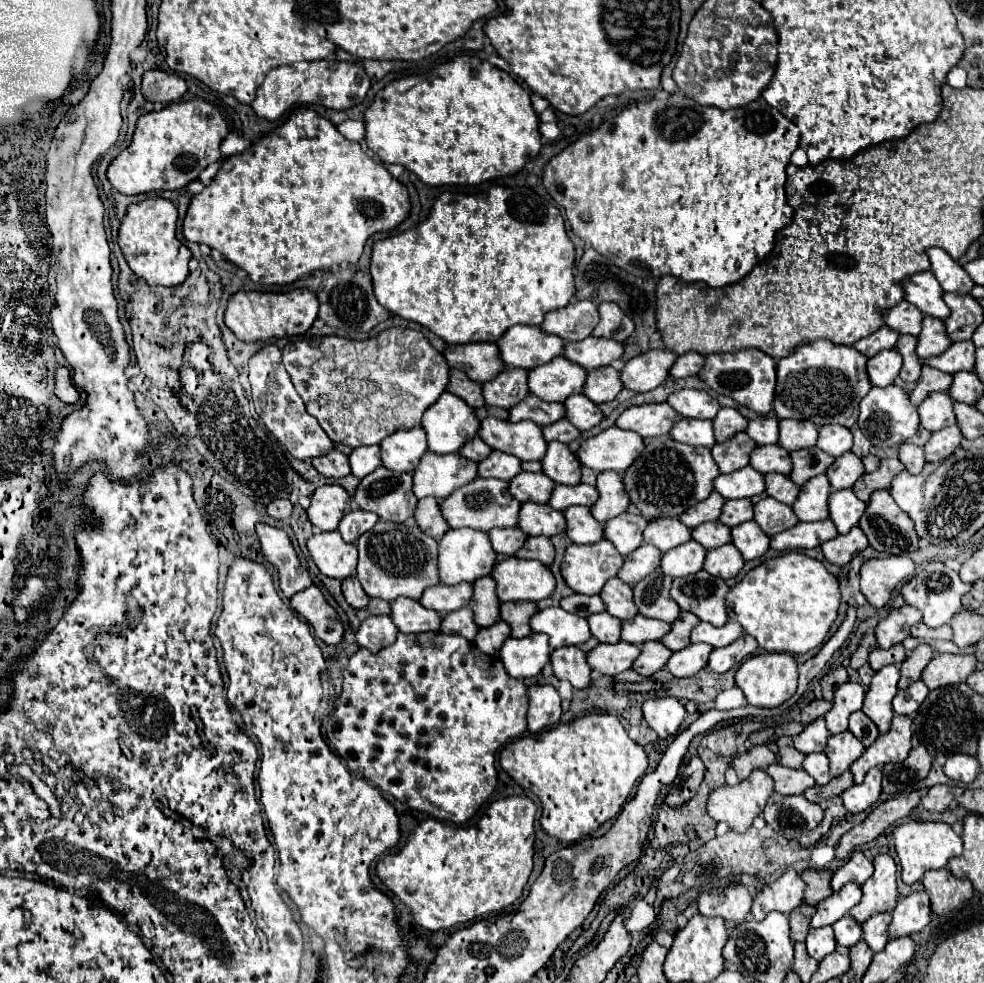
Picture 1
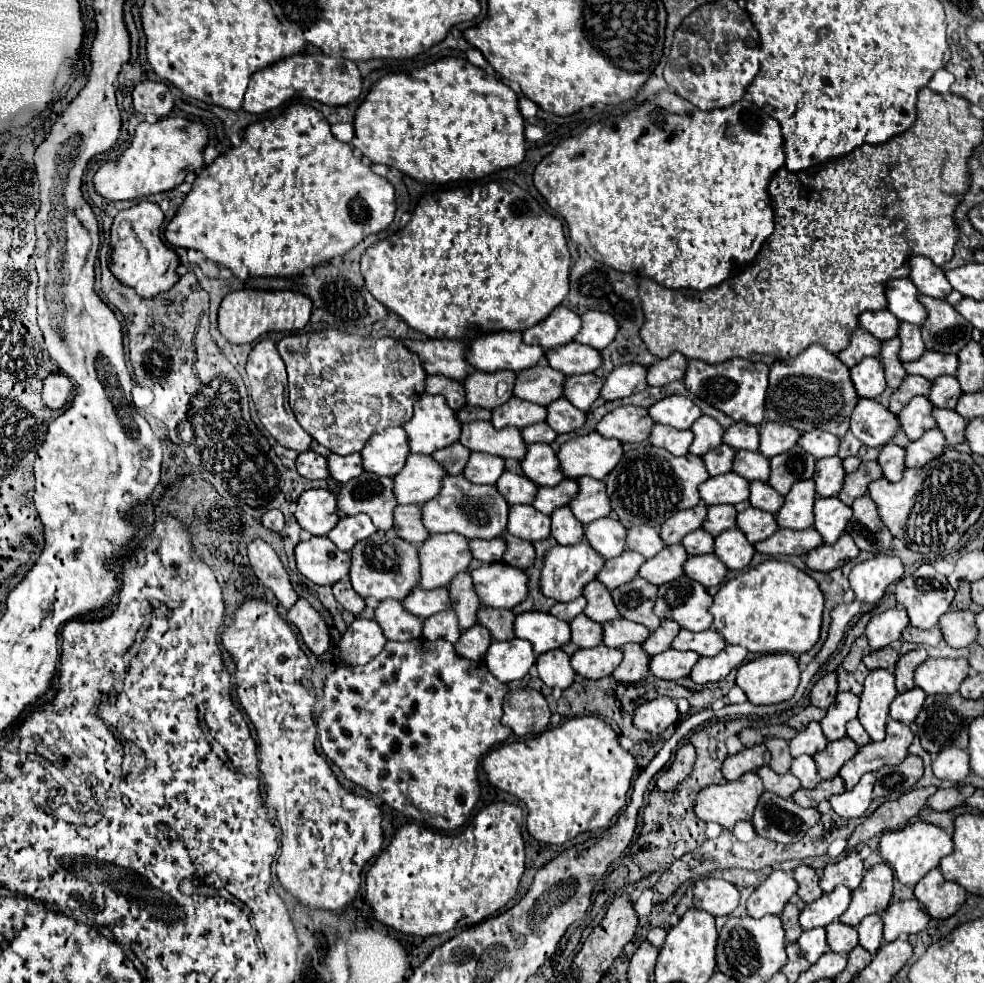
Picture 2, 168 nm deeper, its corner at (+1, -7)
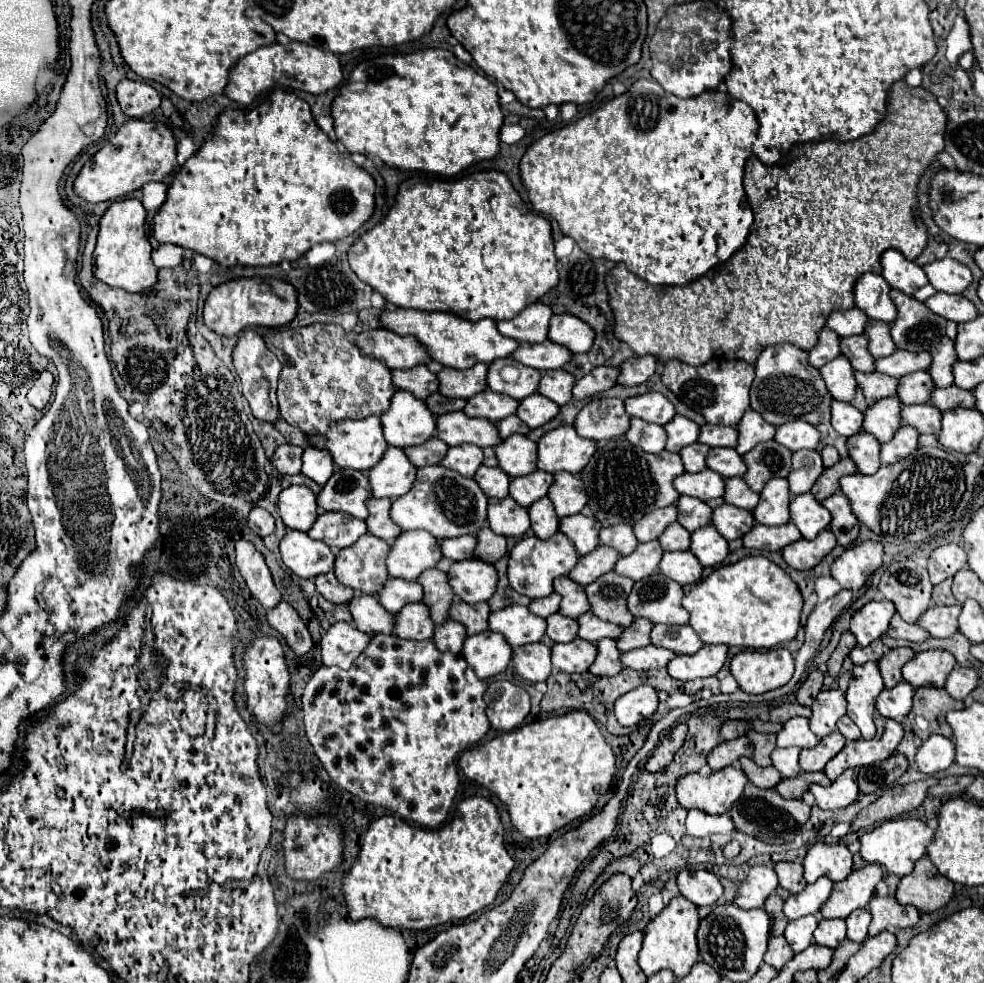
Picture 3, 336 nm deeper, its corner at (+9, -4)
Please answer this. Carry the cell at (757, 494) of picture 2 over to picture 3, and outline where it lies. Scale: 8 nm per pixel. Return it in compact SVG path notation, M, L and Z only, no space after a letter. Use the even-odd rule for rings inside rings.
M732 477L732 479L726 479L724 501L734 507L742 507L742 509L750 511L758 505L758 493L750 491L742 477Z

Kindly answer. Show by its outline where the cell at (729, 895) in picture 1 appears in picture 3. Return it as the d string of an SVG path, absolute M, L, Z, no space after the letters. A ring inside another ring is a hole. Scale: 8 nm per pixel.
M682 869L676 877L680 893L698 907L714 905L722 895L720 879L706 869Z

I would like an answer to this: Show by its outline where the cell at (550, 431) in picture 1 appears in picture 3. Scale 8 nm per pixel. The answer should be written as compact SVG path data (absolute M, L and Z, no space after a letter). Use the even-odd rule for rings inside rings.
M508 415L508 417L504 417L504 419L500 419L500 421L496 421L496 429L498 429L498 435L502 437L502 439L506 439L506 437L510 437L512 433L520 433L520 435L526 435L530 429L526 427L526 423L522 423L516 415Z

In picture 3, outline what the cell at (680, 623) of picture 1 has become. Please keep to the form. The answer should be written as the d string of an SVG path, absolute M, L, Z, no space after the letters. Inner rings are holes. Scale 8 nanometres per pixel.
M634 619L634 623L626 629L622 629L622 635L616 639L616 647L620 651L630 651L638 647L646 647L650 643L650 627L652 623L648 619Z

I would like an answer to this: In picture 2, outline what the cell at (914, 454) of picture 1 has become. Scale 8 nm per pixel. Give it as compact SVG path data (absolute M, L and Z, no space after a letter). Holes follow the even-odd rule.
M888 442L888 446L882 448L878 456L878 462L884 470L884 478L888 478L890 482L898 482L906 470L904 458L906 458L906 450L896 446L894 442Z

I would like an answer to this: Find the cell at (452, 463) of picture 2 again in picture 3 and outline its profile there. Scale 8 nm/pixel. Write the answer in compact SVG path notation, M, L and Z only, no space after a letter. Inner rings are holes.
M430 437L426 443L414 447L402 447L402 451L406 453L406 457L414 467L426 467L426 465L438 465L446 455L448 445L442 443L442 439L438 437Z

